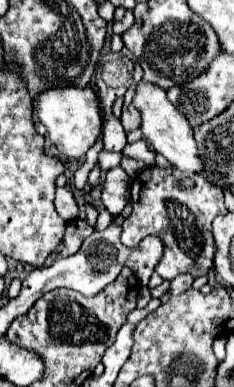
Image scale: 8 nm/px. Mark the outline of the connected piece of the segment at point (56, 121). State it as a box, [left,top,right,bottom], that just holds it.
[33,86,103,160]

